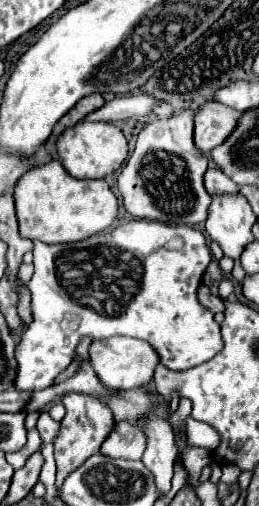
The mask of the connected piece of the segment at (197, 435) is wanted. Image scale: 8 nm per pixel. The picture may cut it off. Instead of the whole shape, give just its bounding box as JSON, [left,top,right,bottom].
[186,417,219,451]

